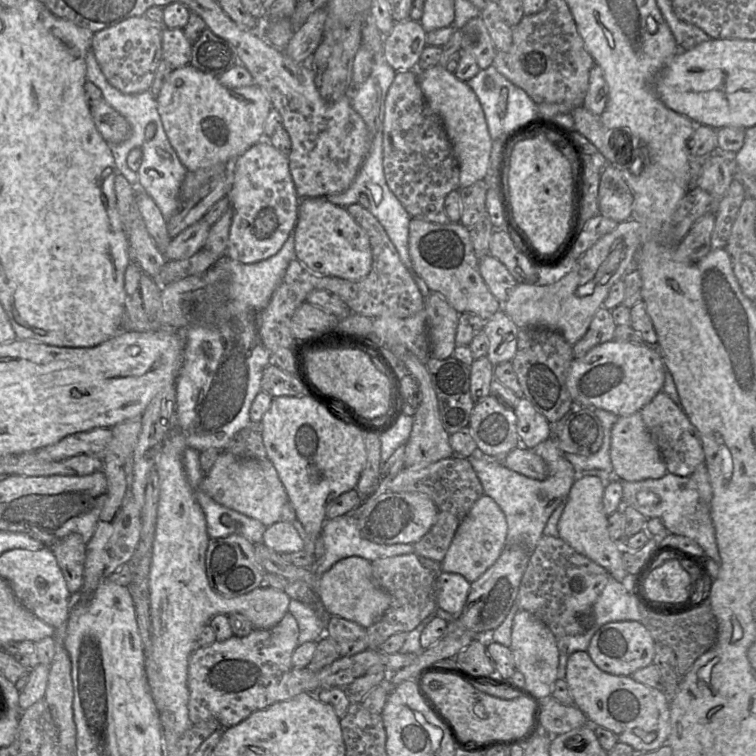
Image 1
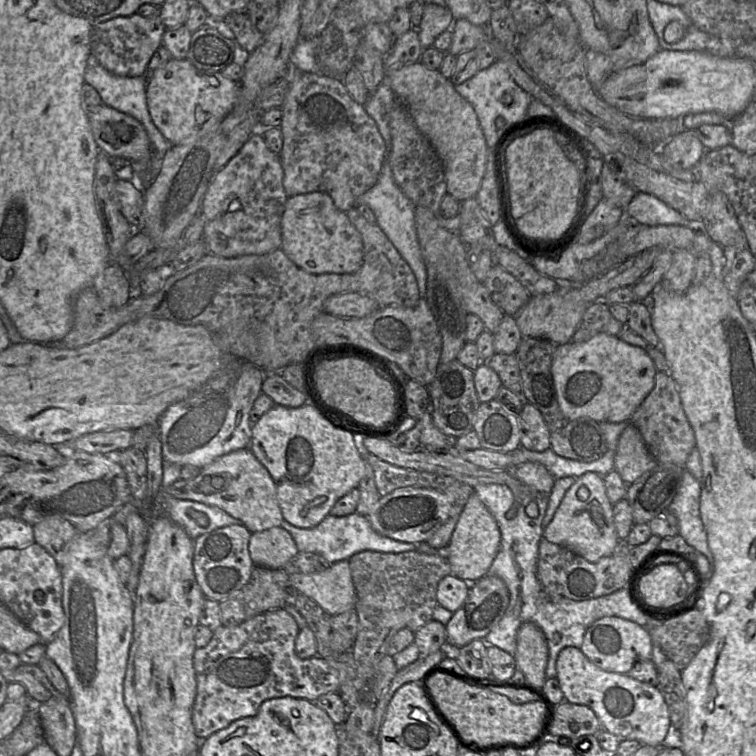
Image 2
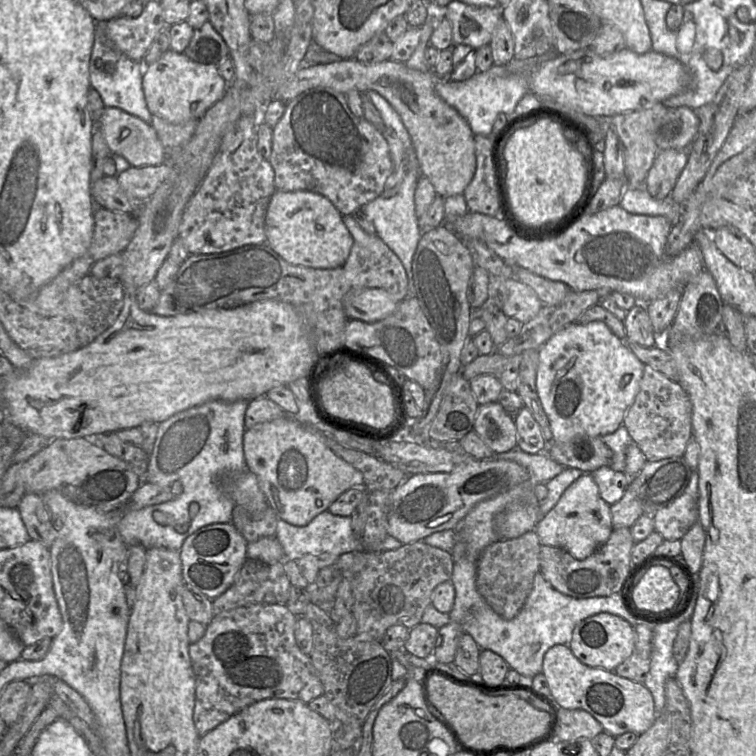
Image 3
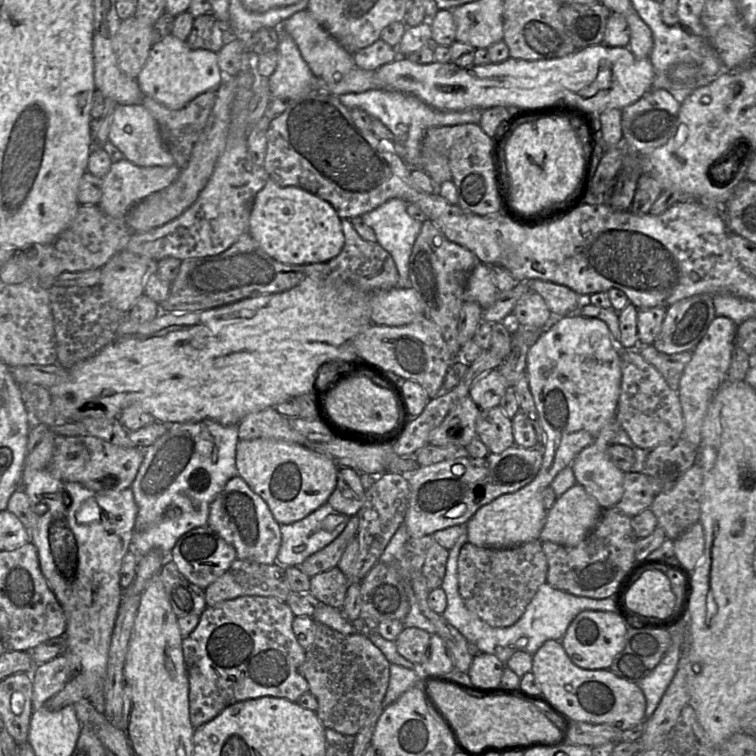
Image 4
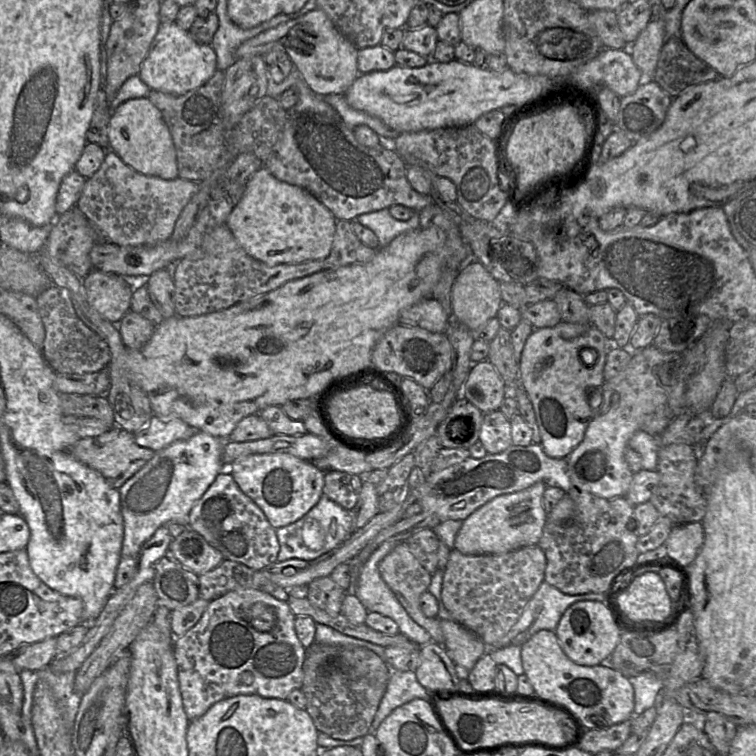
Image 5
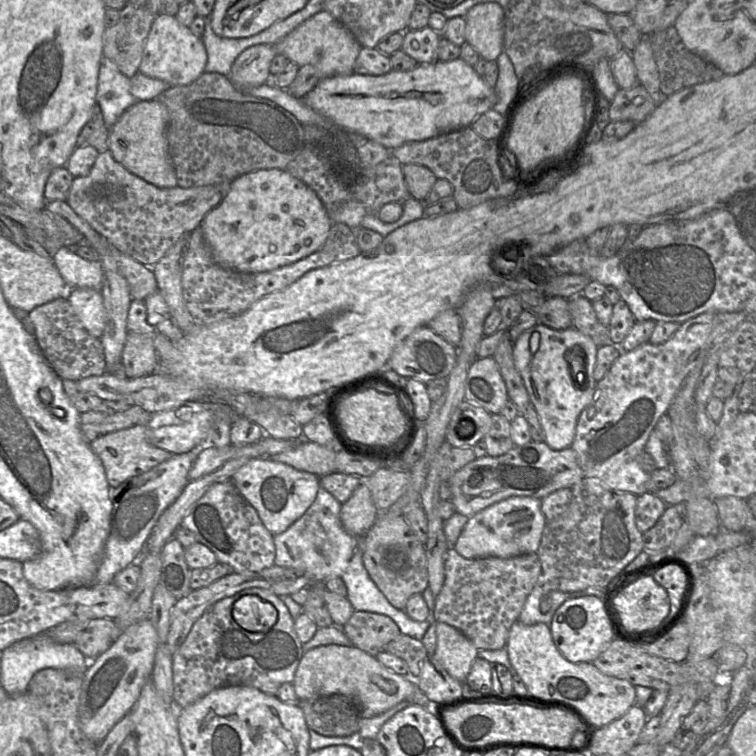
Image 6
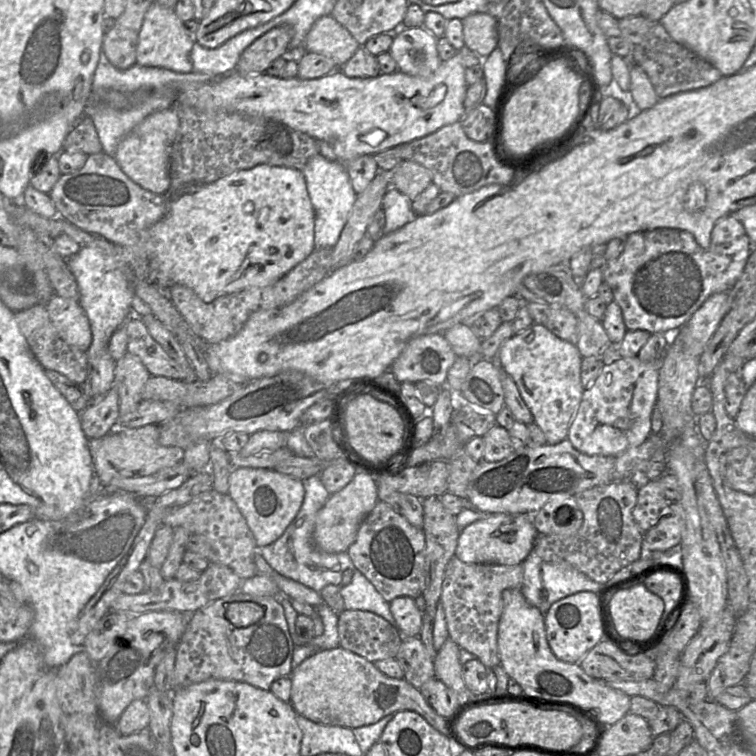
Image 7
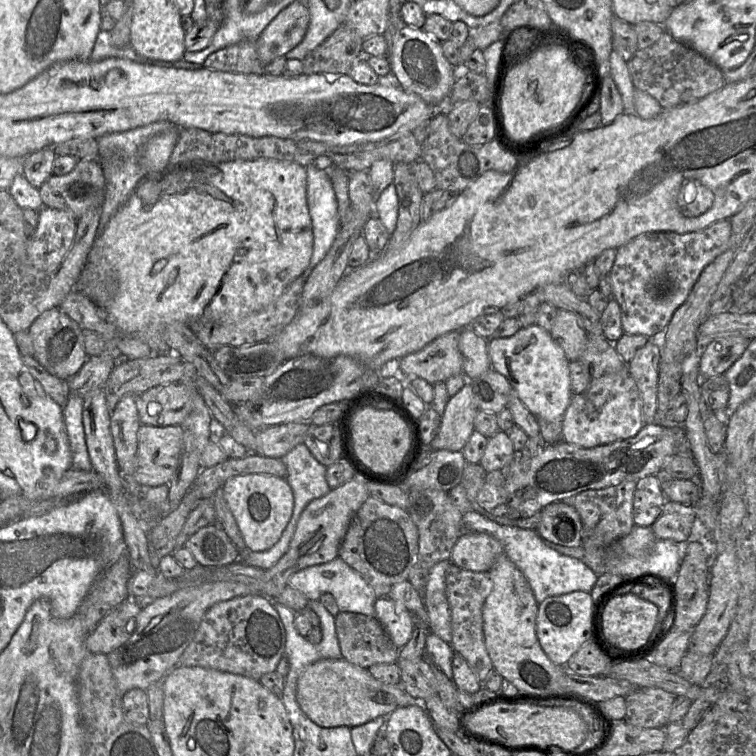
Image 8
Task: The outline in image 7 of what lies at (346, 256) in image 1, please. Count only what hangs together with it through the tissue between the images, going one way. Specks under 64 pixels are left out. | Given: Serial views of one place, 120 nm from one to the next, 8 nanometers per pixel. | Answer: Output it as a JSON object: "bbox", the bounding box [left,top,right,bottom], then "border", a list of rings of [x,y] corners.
{"bbox":[140,164,315,302],"border":[[[261,164],[251,169],[235,171],[215,182],[192,188],[187,192],[170,195],[172,197],[166,215],[142,232],[140,237],[141,248],[144,247],[144,253],[147,257],[147,280],[165,293],[172,286],[180,284],[191,288],[202,301],[211,302],[220,296],[237,293],[247,288],[266,287],[283,277],[314,250],[315,212],[308,194],[306,180],[301,170]]]}

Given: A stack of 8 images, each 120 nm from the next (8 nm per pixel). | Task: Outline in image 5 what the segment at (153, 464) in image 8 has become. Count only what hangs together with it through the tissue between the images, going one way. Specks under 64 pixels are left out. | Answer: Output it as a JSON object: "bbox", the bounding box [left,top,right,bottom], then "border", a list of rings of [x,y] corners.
{"bbox":[69,426,155,489],"border":[[[118,426],[102,435],[78,440],[69,451],[80,462],[101,473],[115,489],[119,489],[155,455],[152,449],[141,447],[135,442],[134,433]]]}

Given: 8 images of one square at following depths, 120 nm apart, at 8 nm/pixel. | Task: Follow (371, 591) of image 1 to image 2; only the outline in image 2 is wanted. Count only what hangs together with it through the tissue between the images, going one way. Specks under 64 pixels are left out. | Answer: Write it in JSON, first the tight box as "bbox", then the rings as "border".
{"bbox":[289,560,356,616],"border":[[[348,560],[336,562],[323,572],[290,574],[289,581],[331,616],[355,609],[356,592]]]}

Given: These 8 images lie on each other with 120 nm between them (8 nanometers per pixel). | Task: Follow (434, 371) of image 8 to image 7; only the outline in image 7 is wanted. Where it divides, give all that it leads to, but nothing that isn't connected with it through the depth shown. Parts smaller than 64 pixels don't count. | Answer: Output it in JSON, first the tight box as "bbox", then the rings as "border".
{"bbox":[390,333,456,387],"border":[[[443,333],[420,335],[409,340],[401,354],[392,363],[390,371],[401,383],[426,381],[440,387],[445,387],[448,371],[456,358],[456,354]]]}

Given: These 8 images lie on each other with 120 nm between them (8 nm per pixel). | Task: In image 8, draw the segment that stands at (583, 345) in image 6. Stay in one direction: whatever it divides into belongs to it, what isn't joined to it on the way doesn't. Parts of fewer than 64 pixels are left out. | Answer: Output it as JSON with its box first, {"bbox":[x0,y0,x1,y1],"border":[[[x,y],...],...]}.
{"bbox":[487,324,573,421],"border":[[[535,324],[521,328],[511,337],[487,340],[491,368],[507,378],[528,410],[537,419],[562,421],[573,397],[570,362],[550,332]]]}

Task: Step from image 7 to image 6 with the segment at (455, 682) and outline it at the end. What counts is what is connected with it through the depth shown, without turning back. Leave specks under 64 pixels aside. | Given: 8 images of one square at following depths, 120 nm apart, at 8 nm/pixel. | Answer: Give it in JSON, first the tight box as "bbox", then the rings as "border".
{"bbox":[434,623,479,682],"border":[[[436,623],[437,648],[434,659],[459,682],[466,681],[479,650],[453,626]]]}

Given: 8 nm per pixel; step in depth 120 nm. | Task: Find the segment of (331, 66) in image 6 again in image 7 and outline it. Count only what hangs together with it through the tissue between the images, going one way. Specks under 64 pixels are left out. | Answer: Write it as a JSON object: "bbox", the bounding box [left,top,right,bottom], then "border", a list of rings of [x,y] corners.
{"bbox":[303,14,360,68],"border":[[[331,14],[320,17],[308,32],[303,49],[331,58],[342,68],[360,48],[353,35]]]}

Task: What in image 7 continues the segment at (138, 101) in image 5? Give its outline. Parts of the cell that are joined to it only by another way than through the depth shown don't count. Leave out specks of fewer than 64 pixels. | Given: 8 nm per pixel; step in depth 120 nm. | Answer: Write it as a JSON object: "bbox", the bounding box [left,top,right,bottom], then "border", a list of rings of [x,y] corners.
{"bbox":[114,108,180,194],"border":[[[166,108],[148,115],[120,142],[114,159],[122,171],[136,184],[154,194],[171,194],[169,160],[173,142],[180,127],[175,108]]]}

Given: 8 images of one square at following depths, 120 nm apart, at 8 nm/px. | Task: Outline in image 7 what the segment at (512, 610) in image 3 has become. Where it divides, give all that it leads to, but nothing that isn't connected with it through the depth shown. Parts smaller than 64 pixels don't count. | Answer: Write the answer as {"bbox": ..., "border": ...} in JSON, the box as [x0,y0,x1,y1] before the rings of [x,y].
{"bbox":[440,555,523,669],"border":[[[455,555],[449,560],[442,583],[440,602],[443,606],[449,638],[460,648],[472,653],[485,667],[492,669],[500,664],[498,653],[498,624],[503,612],[502,593],[507,589],[521,589],[523,565],[468,564]]]}

